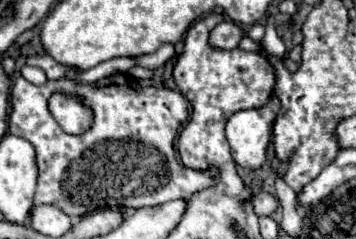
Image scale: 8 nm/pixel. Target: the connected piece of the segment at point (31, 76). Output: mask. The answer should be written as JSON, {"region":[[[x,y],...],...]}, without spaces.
{"region":[[[24,65],[24,67],[22,67],[22,77],[24,77],[26,81],[34,83],[34,85],[42,85],[42,83],[46,83],[46,75],[44,75],[44,71],[38,69],[38,67],[30,67],[30,65]]]}

